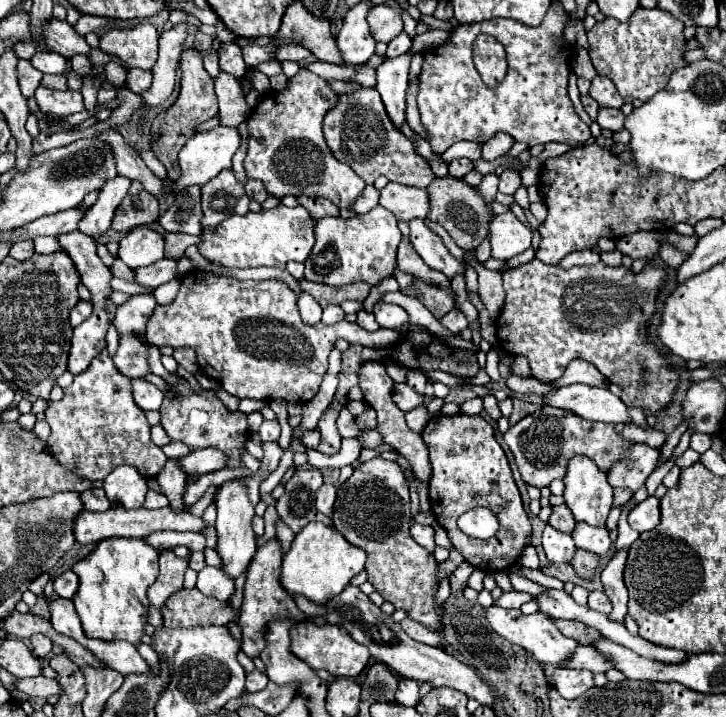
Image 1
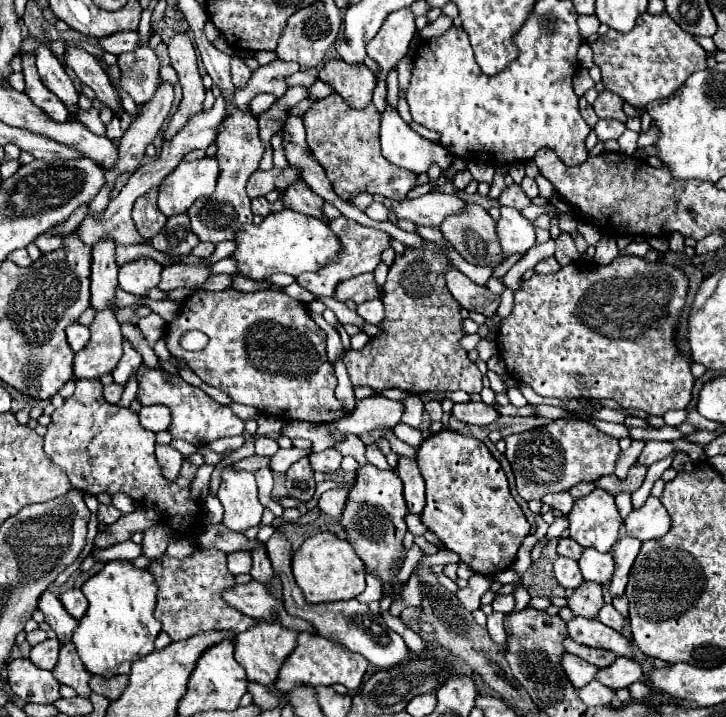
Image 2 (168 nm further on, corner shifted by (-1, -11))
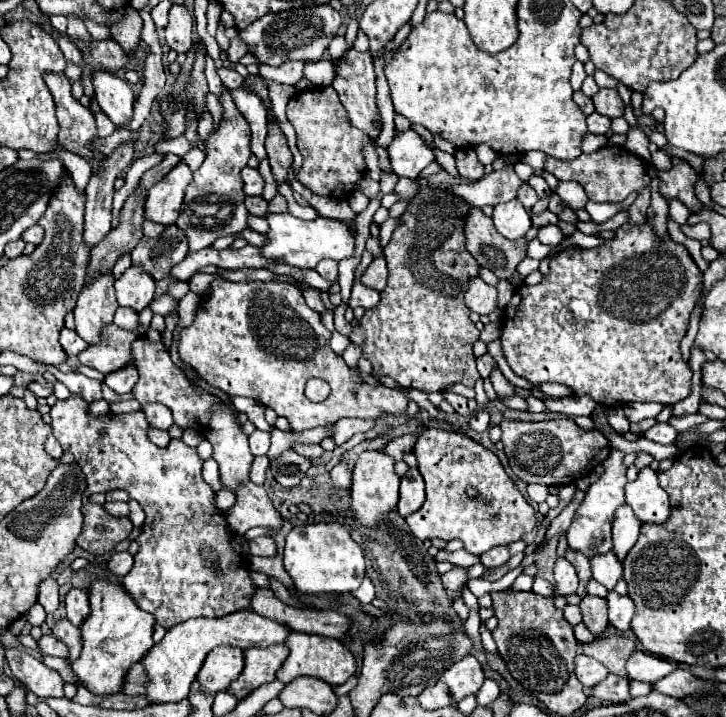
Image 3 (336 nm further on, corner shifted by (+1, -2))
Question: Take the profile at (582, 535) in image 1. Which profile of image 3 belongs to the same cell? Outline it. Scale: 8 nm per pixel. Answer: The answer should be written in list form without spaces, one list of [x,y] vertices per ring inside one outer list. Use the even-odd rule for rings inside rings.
[[[614,552],[596,554],[594,558],[590,558],[590,568],[592,568],[592,578],[604,584],[608,590],[612,590],[616,582],[622,578],[622,564],[618,562]]]

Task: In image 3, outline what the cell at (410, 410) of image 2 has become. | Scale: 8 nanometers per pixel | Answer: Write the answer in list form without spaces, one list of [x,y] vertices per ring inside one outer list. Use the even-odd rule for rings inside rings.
[[[214,280],[210,284],[210,296],[204,298],[196,310],[194,322],[188,328],[180,328],[178,338],[178,354],[190,364],[210,386],[220,388],[228,396],[246,396],[268,408],[272,408],[278,416],[288,418],[294,432],[302,432],[306,428],[326,426],[340,418],[378,418],[382,412],[386,414],[404,414],[408,408],[408,394],[398,388],[388,386],[368,386],[354,384],[350,378],[350,370],[346,362],[336,356],[330,346],[330,332],[322,326],[320,314],[310,310],[302,290],[288,282],[228,282]],[[308,378],[326,380],[332,388],[330,396],[324,402],[310,402],[304,394],[304,386]]]

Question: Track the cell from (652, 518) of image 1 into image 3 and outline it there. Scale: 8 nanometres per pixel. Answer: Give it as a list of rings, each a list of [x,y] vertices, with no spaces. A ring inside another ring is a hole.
[[[652,468],[640,470],[638,478],[626,484],[626,504],[642,524],[662,524],[670,514],[668,494],[660,488],[658,474]]]

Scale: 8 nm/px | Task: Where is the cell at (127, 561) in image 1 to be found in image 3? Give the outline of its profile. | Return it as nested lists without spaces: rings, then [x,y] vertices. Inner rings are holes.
[[[94,578],[90,584],[90,614],[84,618],[82,630],[82,654],[72,664],[74,674],[84,682],[94,694],[116,694],[122,688],[122,680],[128,668],[154,646],[152,630],[154,616],[144,612],[122,584],[112,584],[104,578]]]

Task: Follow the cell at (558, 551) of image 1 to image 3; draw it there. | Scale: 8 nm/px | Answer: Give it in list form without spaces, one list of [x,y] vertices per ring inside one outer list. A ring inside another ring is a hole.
[[[564,558],[556,560],[554,578],[556,578],[556,586],[554,586],[554,594],[556,596],[566,596],[566,594],[574,594],[576,592],[578,574],[576,574],[574,566],[570,562],[566,562]]]

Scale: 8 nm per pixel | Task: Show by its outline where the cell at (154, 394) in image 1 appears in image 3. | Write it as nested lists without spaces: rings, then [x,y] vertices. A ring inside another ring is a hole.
[[[150,404],[150,406],[142,406],[142,412],[146,414],[146,420],[150,426],[154,428],[162,428],[162,430],[168,430],[174,422],[172,422],[172,414],[166,406],[162,404]]]

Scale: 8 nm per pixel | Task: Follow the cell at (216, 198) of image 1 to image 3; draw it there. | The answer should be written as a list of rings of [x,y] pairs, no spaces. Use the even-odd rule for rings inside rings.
[[[222,86],[218,100],[224,108],[222,118],[218,120],[216,128],[212,128],[210,136],[204,142],[206,160],[194,172],[190,186],[186,188],[180,216],[176,220],[176,224],[186,232],[188,240],[190,240],[190,252],[208,248],[218,236],[240,234],[242,230],[248,228],[248,224],[246,224],[248,210],[244,206],[246,194],[242,192],[240,172],[242,172],[242,168],[246,168],[248,158],[252,156],[252,150],[250,150],[252,132],[250,132],[250,124],[236,108],[236,104],[230,96],[230,90],[226,90],[226,86]]]

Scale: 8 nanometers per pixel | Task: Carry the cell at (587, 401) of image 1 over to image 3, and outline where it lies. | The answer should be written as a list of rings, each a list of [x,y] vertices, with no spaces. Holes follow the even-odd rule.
[[[690,414],[690,416],[672,416],[670,420],[668,420],[678,432],[684,432],[684,430],[688,430],[688,428],[692,428],[692,426],[696,426],[696,424],[702,424],[702,422],[706,422],[706,416],[702,416],[702,414]]]

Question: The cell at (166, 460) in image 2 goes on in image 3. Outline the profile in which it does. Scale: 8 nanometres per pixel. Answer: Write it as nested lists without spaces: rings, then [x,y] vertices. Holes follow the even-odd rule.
[[[150,428],[148,430],[148,438],[154,442],[154,444],[158,444],[158,446],[168,446],[168,442],[170,442],[170,436],[168,436],[168,432],[166,430],[158,430],[158,428]]]

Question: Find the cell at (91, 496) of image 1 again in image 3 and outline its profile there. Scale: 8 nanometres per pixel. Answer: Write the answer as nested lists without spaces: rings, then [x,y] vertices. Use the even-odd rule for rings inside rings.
[[[106,502],[104,504],[104,510],[108,514],[112,514],[112,516],[118,516],[118,518],[128,516],[128,504],[126,502]]]

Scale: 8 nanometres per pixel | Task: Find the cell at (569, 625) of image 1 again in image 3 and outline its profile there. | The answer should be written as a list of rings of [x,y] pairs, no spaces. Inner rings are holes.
[[[614,634],[614,636],[604,636],[604,638],[596,638],[590,644],[580,644],[582,652],[586,656],[596,658],[598,662],[602,662],[612,674],[618,676],[626,676],[624,664],[628,660],[628,656],[634,652],[636,642],[632,638]]]

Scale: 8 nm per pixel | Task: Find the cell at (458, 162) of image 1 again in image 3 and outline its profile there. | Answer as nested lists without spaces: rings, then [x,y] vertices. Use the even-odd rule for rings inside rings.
[[[464,148],[456,152],[456,168],[468,180],[480,180],[484,176],[484,166],[476,158],[474,148]]]

